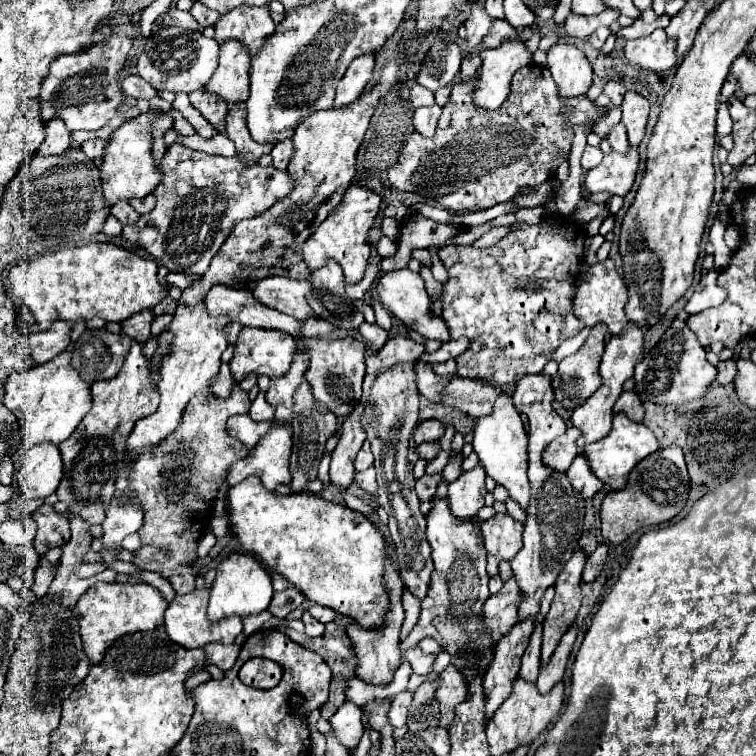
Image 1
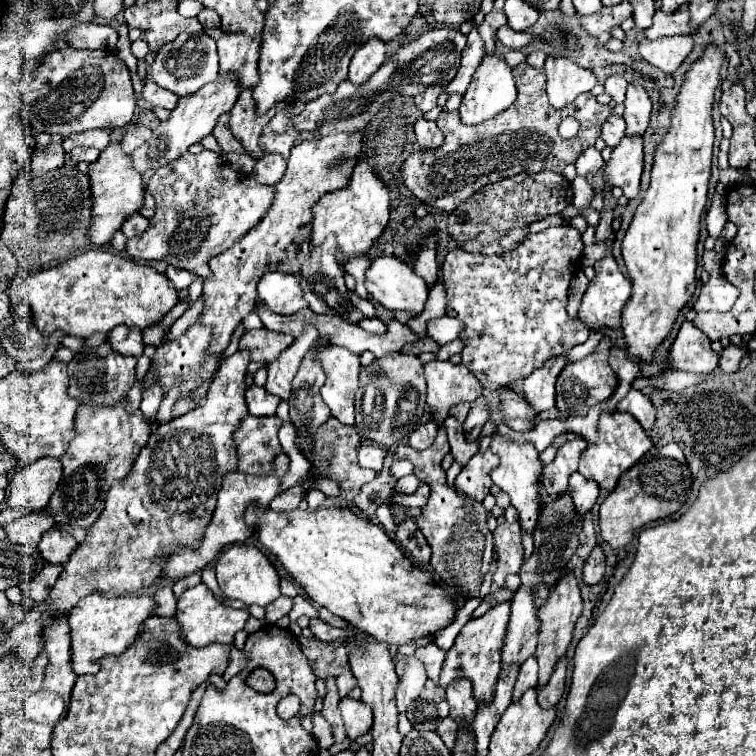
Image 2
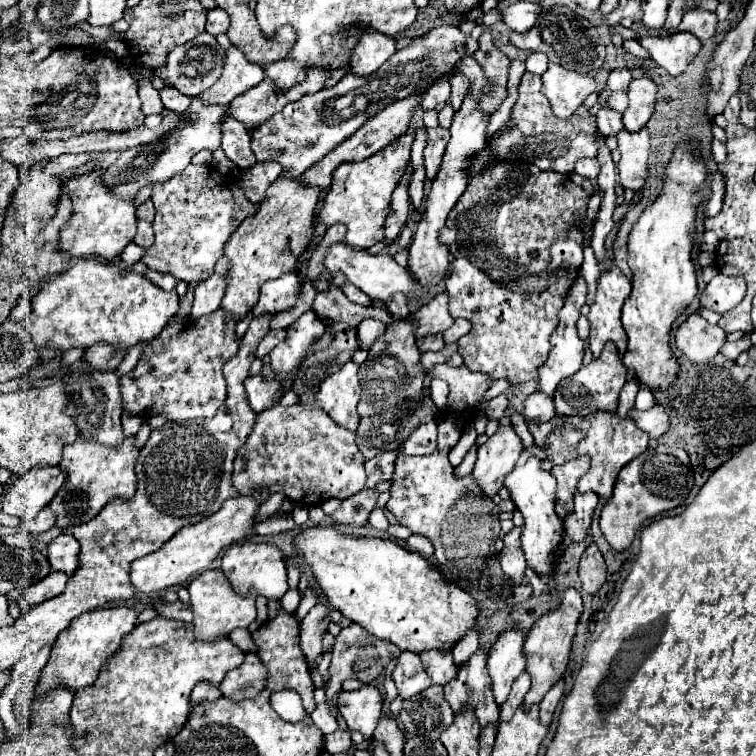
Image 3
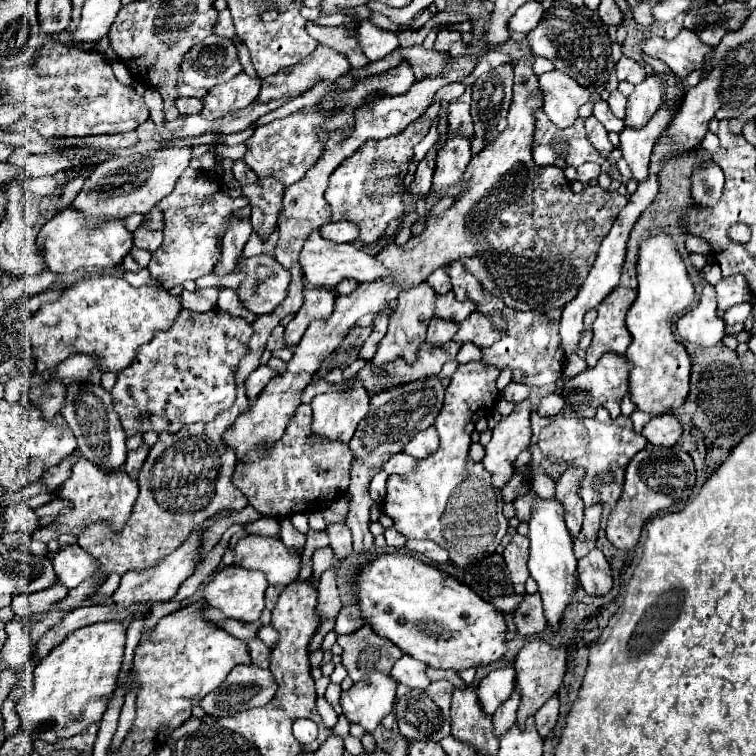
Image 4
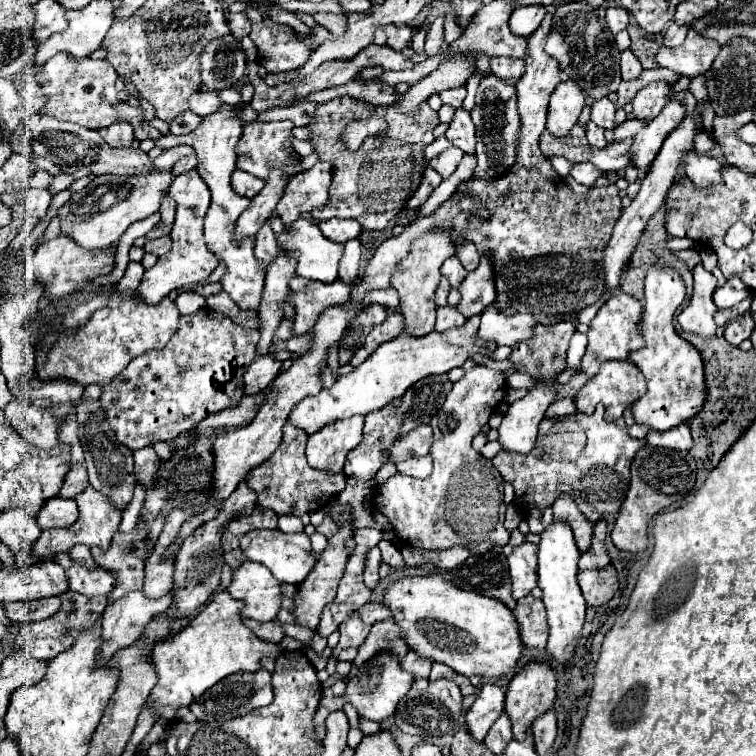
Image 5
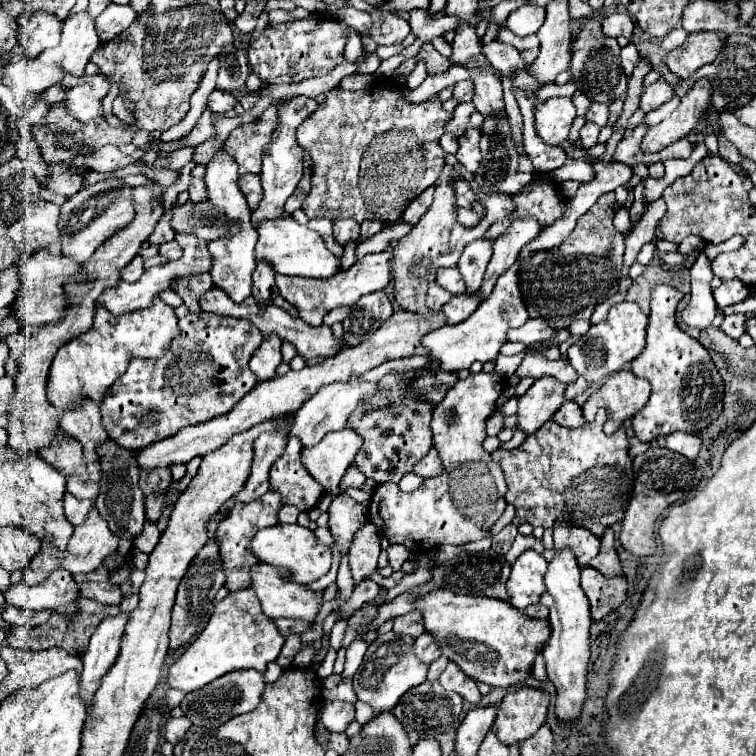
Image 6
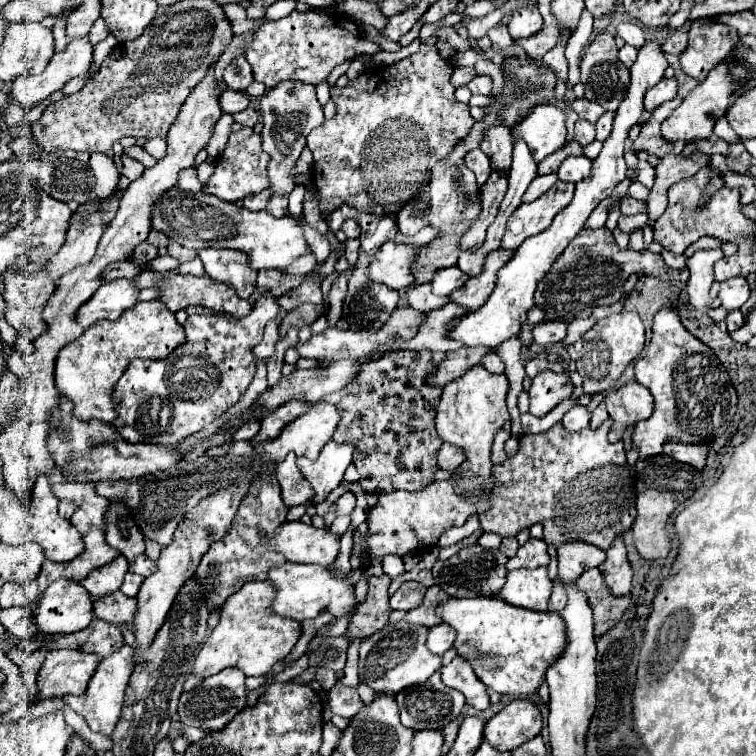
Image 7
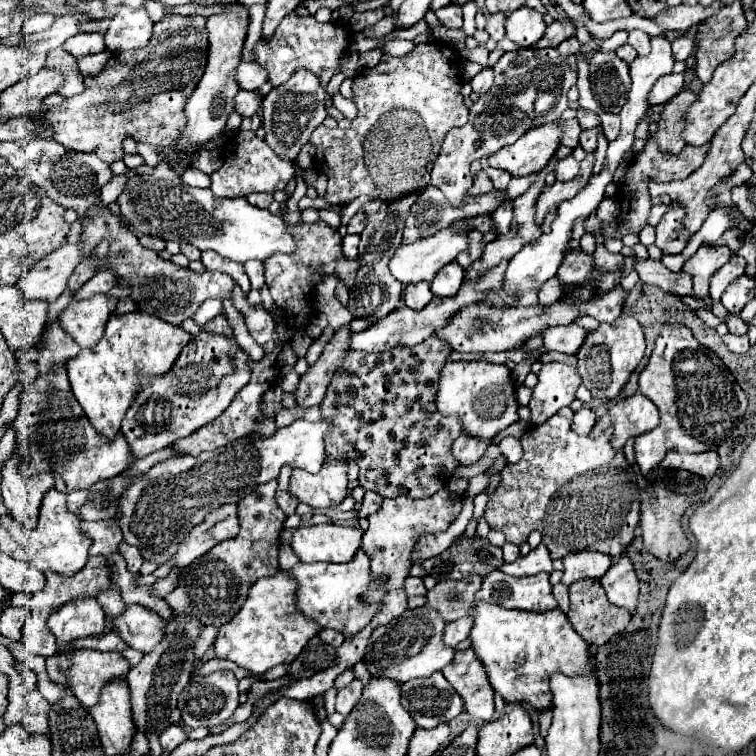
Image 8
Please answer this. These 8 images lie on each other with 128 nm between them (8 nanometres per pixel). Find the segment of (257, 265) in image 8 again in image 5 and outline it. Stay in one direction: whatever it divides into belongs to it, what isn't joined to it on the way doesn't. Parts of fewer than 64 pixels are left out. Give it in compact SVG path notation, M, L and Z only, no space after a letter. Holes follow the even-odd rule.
M296 276L294 286L296 292L292 292L292 304L296 308L296 318L292 330L296 336L308 332L324 308L344 304L352 290L352 286L342 284L342 280L336 280L334 284L320 284L300 276Z

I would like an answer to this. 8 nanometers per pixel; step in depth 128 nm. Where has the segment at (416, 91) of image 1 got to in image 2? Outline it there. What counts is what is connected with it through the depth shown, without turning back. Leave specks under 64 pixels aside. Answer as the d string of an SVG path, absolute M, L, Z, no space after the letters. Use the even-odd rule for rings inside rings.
M436 86L434 88L426 88L424 92L420 92L420 94L414 96L414 104L416 104L418 110L428 112L428 110L432 110L436 106L438 96L440 96L440 88L436 88Z

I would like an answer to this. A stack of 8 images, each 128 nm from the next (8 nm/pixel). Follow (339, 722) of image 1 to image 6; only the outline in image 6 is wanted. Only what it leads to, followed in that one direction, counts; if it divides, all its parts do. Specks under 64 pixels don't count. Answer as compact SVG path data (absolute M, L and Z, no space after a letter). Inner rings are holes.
M388 632L388 634L378 636L368 646L364 662L352 678L352 686L354 686L358 700L372 706L372 710L376 714L394 710L394 706L402 698L402 694L406 694L410 688L414 688L426 680L428 666L416 660L416 656L412 652L412 644L414 644L414 640L410 636L398 636L394 632Z

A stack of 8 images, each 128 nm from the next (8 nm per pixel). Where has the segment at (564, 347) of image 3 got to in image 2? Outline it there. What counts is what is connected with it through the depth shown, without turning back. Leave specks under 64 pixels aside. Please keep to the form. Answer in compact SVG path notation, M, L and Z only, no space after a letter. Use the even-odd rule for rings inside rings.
M556 356L556 358L548 360L540 370L534 370L530 376L524 378L524 382L522 382L524 400L536 412L546 412L556 406L554 384L564 366L566 366L564 356Z

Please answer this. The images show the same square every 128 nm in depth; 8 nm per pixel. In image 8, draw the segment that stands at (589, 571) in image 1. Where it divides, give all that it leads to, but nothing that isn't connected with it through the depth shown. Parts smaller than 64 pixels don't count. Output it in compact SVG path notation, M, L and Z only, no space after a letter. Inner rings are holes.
M578 580L570 586L570 610L568 620L574 630L592 646L606 644L614 634L622 632L630 622L630 612L626 608L616 608L604 596L604 588L598 580Z

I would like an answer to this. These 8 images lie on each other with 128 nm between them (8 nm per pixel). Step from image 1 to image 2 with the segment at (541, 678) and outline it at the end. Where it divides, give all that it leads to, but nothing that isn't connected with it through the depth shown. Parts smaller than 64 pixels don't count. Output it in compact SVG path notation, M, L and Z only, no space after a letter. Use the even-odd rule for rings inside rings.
M560 658L556 662L556 668L554 668L554 674L550 676L548 684L546 686L540 686L536 692L538 692L538 704L542 708L548 708L548 706L556 706L562 692L564 692L564 682L566 682L566 658Z

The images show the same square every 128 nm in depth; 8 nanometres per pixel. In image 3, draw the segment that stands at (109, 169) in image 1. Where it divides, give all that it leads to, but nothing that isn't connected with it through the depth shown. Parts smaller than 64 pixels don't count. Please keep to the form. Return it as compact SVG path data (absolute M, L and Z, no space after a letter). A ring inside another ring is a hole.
M94 168L82 176L74 176L64 186L64 192L72 198L74 214L68 224L60 230L60 248L72 254L74 258L80 256L102 256L108 262L114 260L126 244L132 242L136 234L136 206L132 200L120 200L108 186L104 184L102 168Z

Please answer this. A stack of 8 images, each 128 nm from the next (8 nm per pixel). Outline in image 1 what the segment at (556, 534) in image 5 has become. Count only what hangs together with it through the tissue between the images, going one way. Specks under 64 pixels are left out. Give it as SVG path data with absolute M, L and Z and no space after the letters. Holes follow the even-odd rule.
M502 394L500 398L496 398L490 414L474 418L472 434L474 434L474 440L472 440L474 452L478 454L480 464L486 468L486 474L492 476L498 484L502 484L508 490L508 494L526 510L530 500L530 484L526 478L528 440L526 440L526 430L520 420L520 414L512 404L512 398L508 394Z

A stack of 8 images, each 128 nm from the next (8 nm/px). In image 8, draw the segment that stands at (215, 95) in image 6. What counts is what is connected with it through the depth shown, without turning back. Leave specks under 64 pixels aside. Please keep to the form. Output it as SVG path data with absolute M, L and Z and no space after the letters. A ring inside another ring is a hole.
M240 90L236 94L236 100L234 100L234 108L240 116L252 116L254 112L258 112L260 108L260 92L254 90L254 92L246 92L246 90Z

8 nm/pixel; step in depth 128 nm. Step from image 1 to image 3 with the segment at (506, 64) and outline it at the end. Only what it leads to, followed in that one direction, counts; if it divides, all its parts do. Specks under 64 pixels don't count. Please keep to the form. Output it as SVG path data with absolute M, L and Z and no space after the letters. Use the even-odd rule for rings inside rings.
M462 58L456 66L460 66L460 70L468 76L468 80L470 80L470 92L464 98L462 108L452 118L452 128L450 128L452 138L450 138L450 142L446 146L440 172L432 180L432 190L430 190L428 200L426 200L426 212L422 214L422 220L416 226L416 234L414 234L412 246L408 250L410 252L408 268L410 268L412 276L416 280L420 280L422 286L436 286L436 284L440 284L446 278L448 264L450 264L450 258L448 258L450 254L448 254L448 248L444 244L440 244L438 236L440 236L440 230L442 230L442 226L446 222L448 212L452 210L452 206L458 202L458 198L466 190L466 184L468 184L466 168L468 168L472 156L484 148L484 142L488 138L486 136L486 128L488 128L490 118L484 120L484 112L480 112L480 100L484 98L484 88L486 88L484 70L480 68L480 64L476 64L474 58L468 58L468 60Z

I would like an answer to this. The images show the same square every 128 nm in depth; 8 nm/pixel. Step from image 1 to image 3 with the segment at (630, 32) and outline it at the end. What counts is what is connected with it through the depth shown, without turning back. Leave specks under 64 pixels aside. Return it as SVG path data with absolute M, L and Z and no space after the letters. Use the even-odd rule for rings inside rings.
M696 8L696 10L684 12L684 18L678 26L678 32L690 32L704 42L706 38L710 38L716 32L716 22L718 22L718 18L714 12Z

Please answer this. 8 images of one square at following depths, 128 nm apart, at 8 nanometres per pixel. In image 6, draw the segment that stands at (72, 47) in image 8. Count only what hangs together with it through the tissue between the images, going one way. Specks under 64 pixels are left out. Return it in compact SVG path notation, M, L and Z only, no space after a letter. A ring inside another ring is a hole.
M110 4L98 18L96 18L96 30L102 42L112 40L116 34L124 32L132 22L136 20L136 12L130 4L118 6Z

